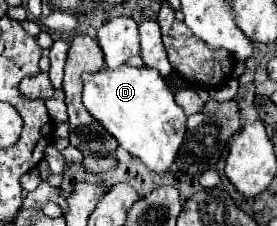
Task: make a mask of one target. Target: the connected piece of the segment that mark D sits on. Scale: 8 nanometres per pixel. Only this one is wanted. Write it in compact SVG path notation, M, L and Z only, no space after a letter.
M122 65L118 69L100 69L96 73L82 75L82 103L88 113L106 127L106 131L126 149L132 157L138 157L146 167L158 173L170 171L178 149L184 141L186 115L174 103L174 95L166 87L158 71L148 67Z

